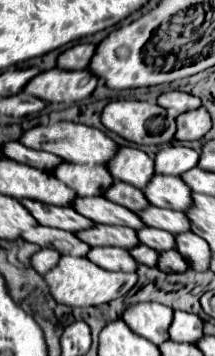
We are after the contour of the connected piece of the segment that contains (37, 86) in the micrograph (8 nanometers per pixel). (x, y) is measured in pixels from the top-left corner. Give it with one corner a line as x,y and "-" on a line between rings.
54,68
30,80
24,92
38,96
44,102
80,102
94,92
96,82
98,78
90,70
68,72

